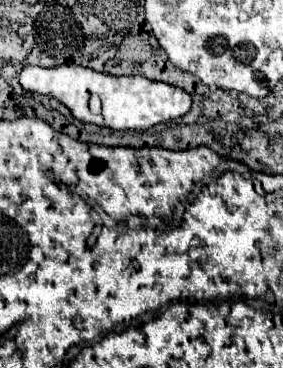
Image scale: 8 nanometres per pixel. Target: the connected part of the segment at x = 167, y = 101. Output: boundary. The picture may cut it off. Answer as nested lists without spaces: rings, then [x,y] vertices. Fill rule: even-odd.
[[[57,65],[51,69],[25,67],[21,71],[19,79],[21,79],[23,89],[57,97],[63,105],[67,105],[71,109],[71,113],[79,121],[87,121],[87,123],[95,123],[101,127],[111,127],[111,129],[149,129],[157,123],[165,123],[169,119],[181,117],[191,109],[189,93],[185,93],[179,87],[161,83],[161,81],[151,81],[143,75],[113,77],[113,75],[97,73],[83,65]],[[93,93],[97,93],[101,97],[101,113],[99,115],[93,115],[89,111],[89,97]]]

